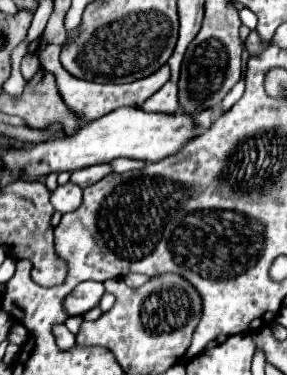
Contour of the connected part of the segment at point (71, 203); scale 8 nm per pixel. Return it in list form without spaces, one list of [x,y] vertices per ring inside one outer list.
[[[68,182],[64,186],[58,186],[54,192],[52,192],[52,198],[50,198],[54,210],[58,212],[72,212],[80,206],[82,202],[82,188],[74,182]]]

